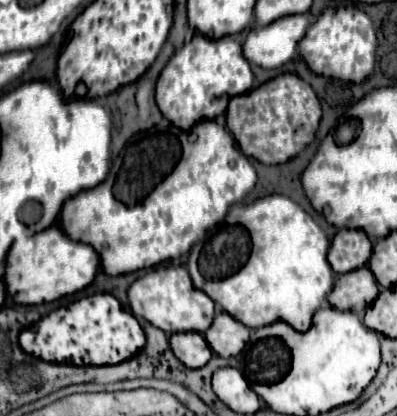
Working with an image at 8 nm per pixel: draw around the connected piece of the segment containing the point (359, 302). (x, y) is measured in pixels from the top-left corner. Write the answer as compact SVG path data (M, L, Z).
M360 267L356 271L344 273L338 277L328 301L334 309L362 313L380 293L378 283L368 267Z

